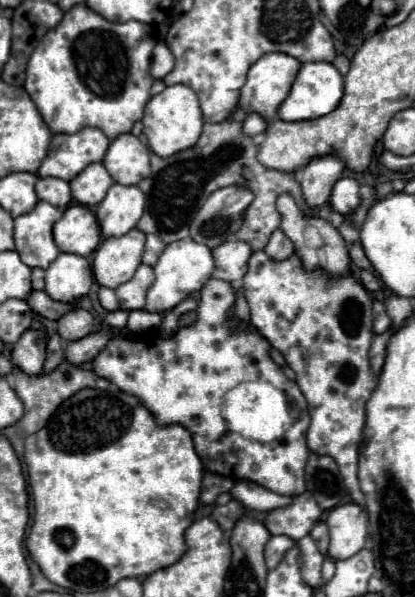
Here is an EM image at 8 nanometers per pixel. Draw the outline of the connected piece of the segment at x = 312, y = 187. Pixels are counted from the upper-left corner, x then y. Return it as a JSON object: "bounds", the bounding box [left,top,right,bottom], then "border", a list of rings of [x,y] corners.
{"bounds":[299,152,345,206],"border":[[[335,152],[317,156],[307,166],[303,166],[299,170],[299,182],[303,188],[305,202],[309,206],[325,204],[331,196],[333,184],[341,178],[343,168],[345,168],[345,164]]]}

